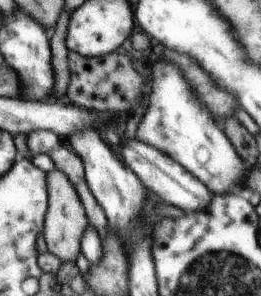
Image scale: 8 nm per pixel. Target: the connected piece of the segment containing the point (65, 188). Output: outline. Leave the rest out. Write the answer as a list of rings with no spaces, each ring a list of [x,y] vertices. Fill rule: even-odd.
[[[55,168],[54,171],[48,172],[47,180],[50,188],[50,208],[46,214],[46,228],[43,232],[47,250],[56,254],[62,262],[75,262],[75,258],[82,254],[82,238],[91,224],[86,205],[83,204],[78,189],[62,170]]]

